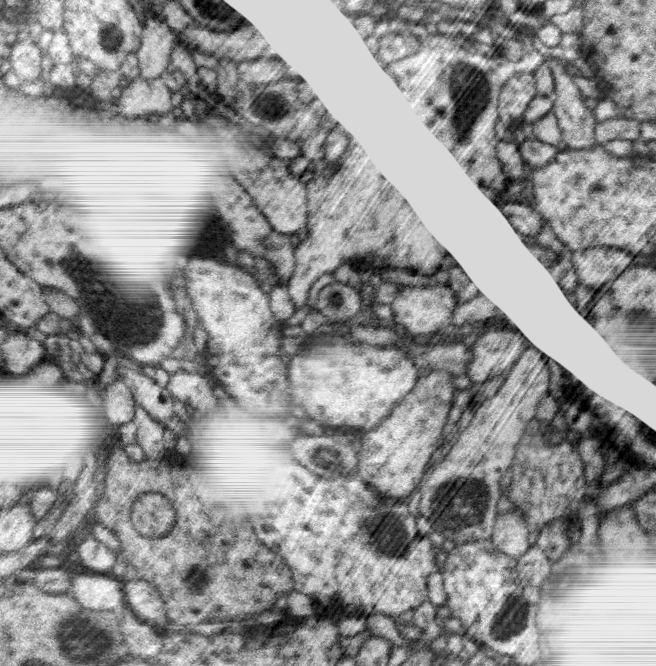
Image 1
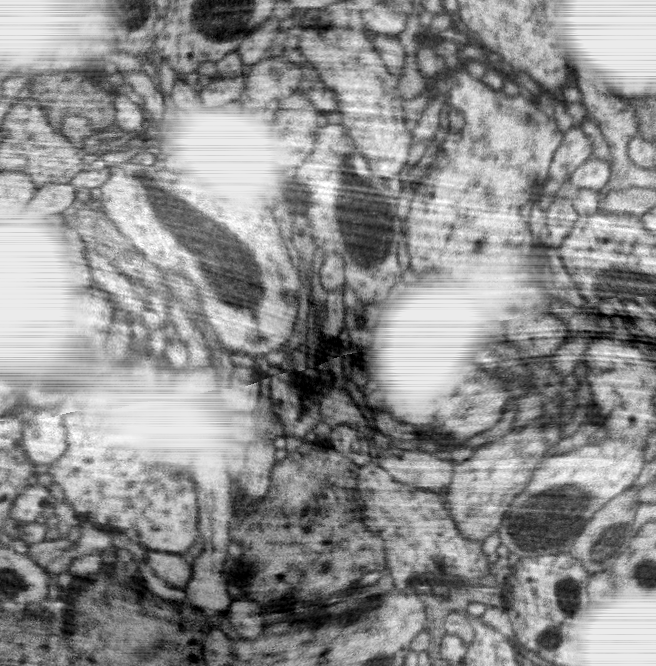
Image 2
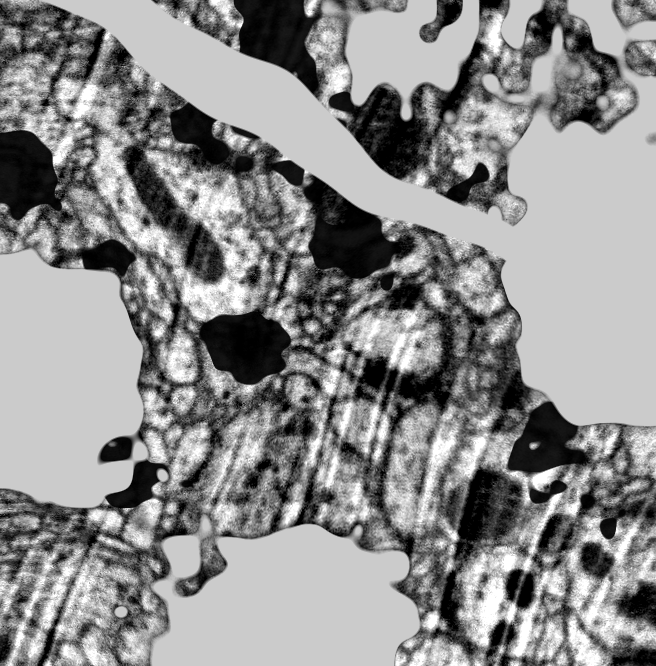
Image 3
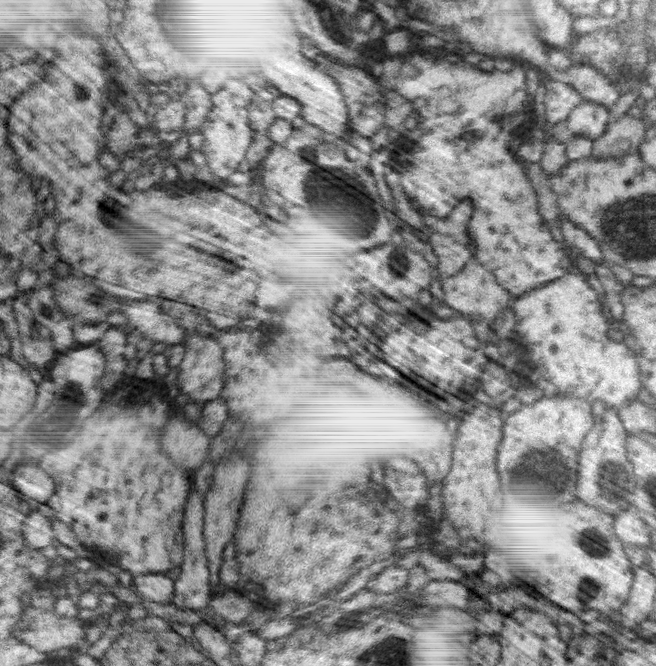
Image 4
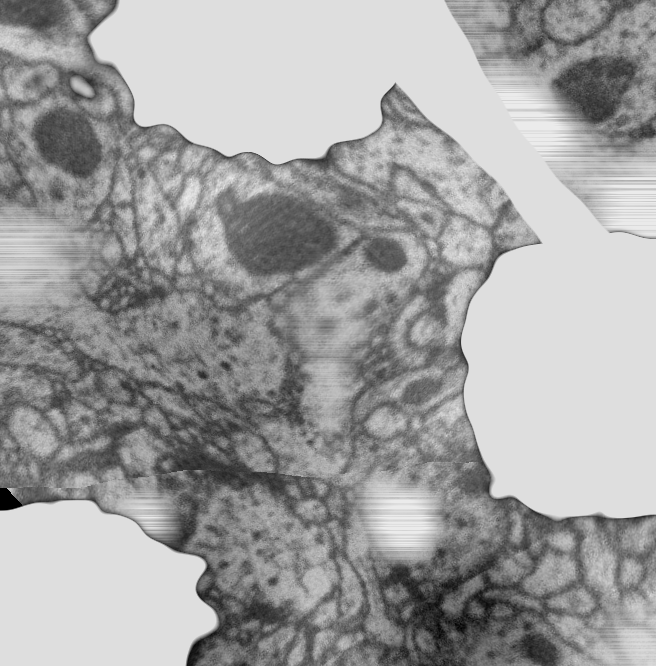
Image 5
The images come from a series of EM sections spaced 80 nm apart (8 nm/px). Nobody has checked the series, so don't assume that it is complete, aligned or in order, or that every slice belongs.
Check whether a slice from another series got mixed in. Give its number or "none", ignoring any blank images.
none

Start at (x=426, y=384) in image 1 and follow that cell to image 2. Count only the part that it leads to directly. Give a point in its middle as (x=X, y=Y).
(x=488, y=482)

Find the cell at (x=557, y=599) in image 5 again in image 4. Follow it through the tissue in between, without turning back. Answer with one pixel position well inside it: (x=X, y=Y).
(x=479, y=623)

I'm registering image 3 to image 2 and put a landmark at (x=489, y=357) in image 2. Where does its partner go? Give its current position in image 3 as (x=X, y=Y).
(x=440, y=297)

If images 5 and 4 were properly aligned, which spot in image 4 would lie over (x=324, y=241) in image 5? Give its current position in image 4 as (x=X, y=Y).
(x=366, y=229)

